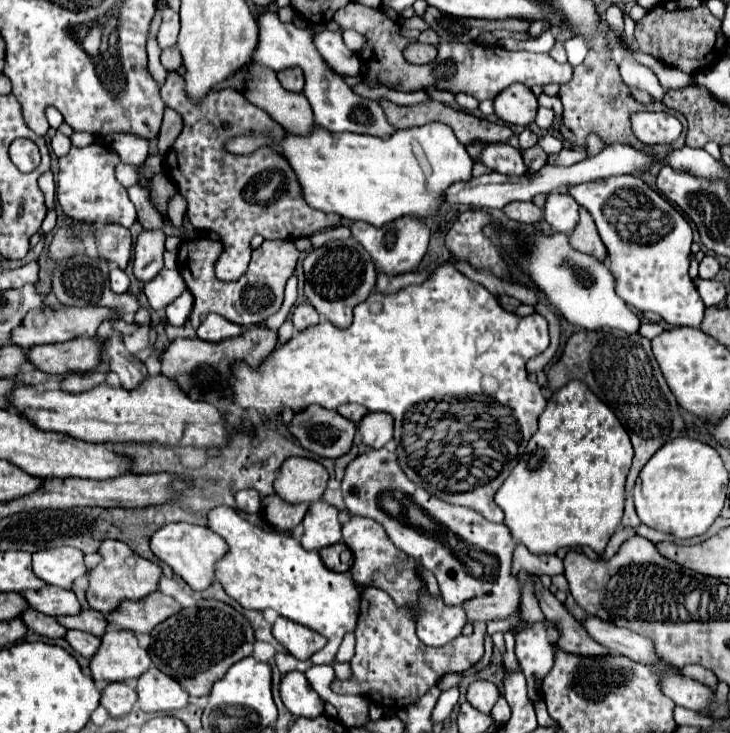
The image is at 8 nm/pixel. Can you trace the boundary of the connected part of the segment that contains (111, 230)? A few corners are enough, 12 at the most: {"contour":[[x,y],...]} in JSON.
{"contour":[[117,223],[97,225],[101,257],[127,267],[131,233]]}

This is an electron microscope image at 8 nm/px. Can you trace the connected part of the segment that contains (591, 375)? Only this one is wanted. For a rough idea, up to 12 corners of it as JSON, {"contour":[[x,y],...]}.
{"contour":[[577,331],[547,371],[611,407],[635,449],[627,491],[685,433],[651,341]]}

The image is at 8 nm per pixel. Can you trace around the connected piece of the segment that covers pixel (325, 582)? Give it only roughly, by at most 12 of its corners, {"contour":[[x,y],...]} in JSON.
{"contour":[[227,505],[207,525],[229,545],[215,579],[245,609],[275,609],[329,643],[355,629],[359,591],[319,553]]}

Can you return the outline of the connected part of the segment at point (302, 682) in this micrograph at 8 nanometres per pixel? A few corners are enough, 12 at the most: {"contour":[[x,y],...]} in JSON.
{"contour":[[285,673],[281,701],[295,717],[319,717],[323,701],[303,673]]}

